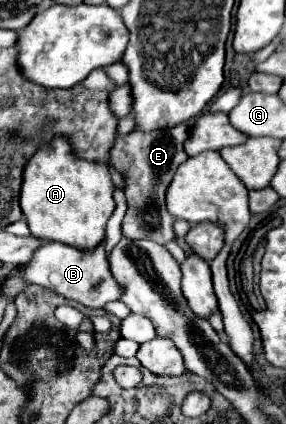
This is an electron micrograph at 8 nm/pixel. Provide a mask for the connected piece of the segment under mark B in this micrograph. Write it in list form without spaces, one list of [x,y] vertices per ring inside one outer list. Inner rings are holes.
[[[105,240],[101,242],[101,246],[97,246],[97,250],[85,250],[85,252],[59,242],[43,244],[39,250],[35,250],[31,262],[25,264],[25,280],[31,284],[51,288],[53,292],[69,300],[81,302],[87,308],[103,308],[107,302],[121,298],[121,286],[117,286],[109,270]]]

